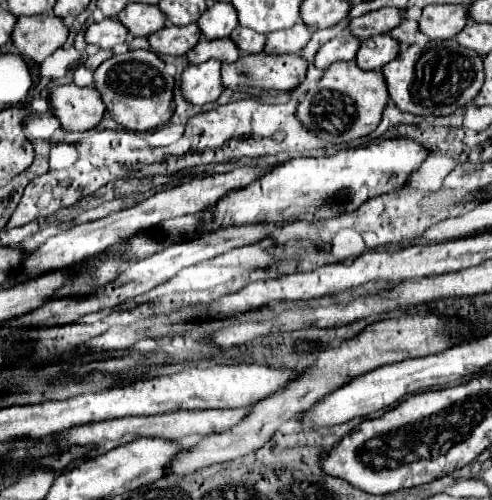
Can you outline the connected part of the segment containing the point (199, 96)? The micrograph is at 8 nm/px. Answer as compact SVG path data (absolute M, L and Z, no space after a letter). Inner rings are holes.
M208 60L198 66L188 66L180 78L180 94L186 102L204 106L208 102L216 102L222 94L220 82L220 62Z

